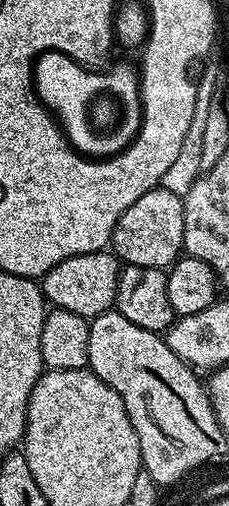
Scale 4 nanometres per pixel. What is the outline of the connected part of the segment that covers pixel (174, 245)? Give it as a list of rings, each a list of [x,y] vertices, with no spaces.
[[[161,188],[144,192],[114,229],[112,250],[126,266],[166,270],[178,261],[184,247],[184,204],[179,195]]]

